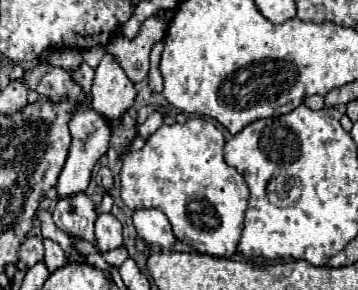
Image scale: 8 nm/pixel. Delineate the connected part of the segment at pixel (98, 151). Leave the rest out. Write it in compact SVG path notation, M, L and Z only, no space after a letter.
M89 106L85 110L75 112L75 116L71 116L69 128L71 128L71 138L73 140L71 140L67 162L65 162L63 172L59 174L59 182L57 182L57 196L59 198L63 198L63 196L75 196L75 194L87 190L89 178L91 178L91 170L99 162L99 158L107 152L109 140L111 140L111 126L107 124L107 120L103 116L99 116Z

